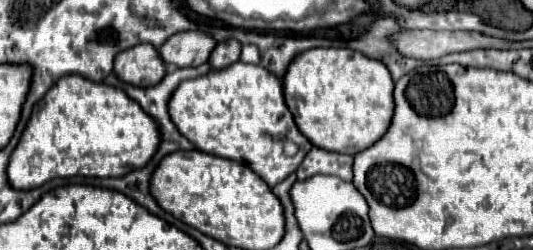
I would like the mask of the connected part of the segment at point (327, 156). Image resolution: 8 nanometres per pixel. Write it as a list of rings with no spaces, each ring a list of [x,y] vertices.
[[[313,147],[303,163],[297,169],[297,179],[307,179],[311,175],[323,173],[323,175],[337,175],[343,181],[351,181],[353,179],[353,157],[345,155],[345,153],[333,153],[333,151],[325,151],[319,147]]]

